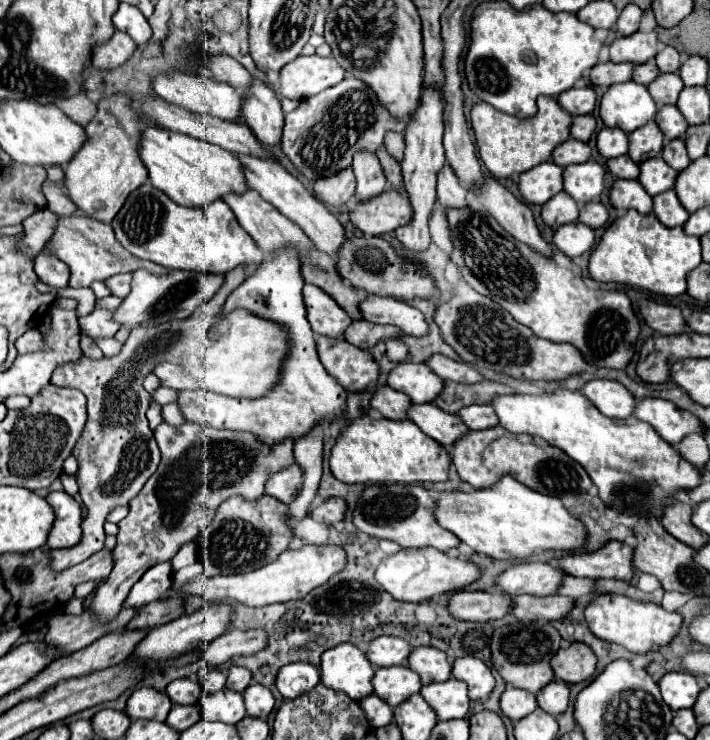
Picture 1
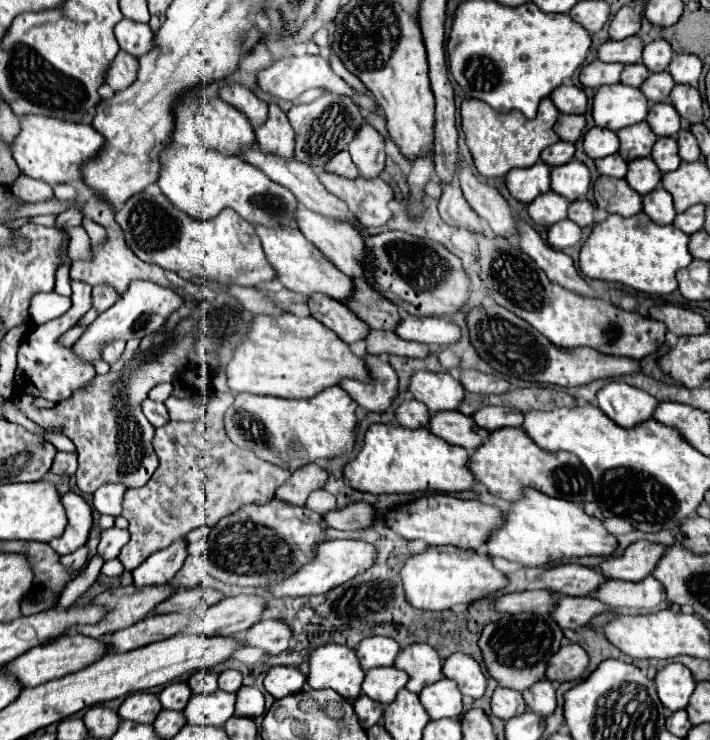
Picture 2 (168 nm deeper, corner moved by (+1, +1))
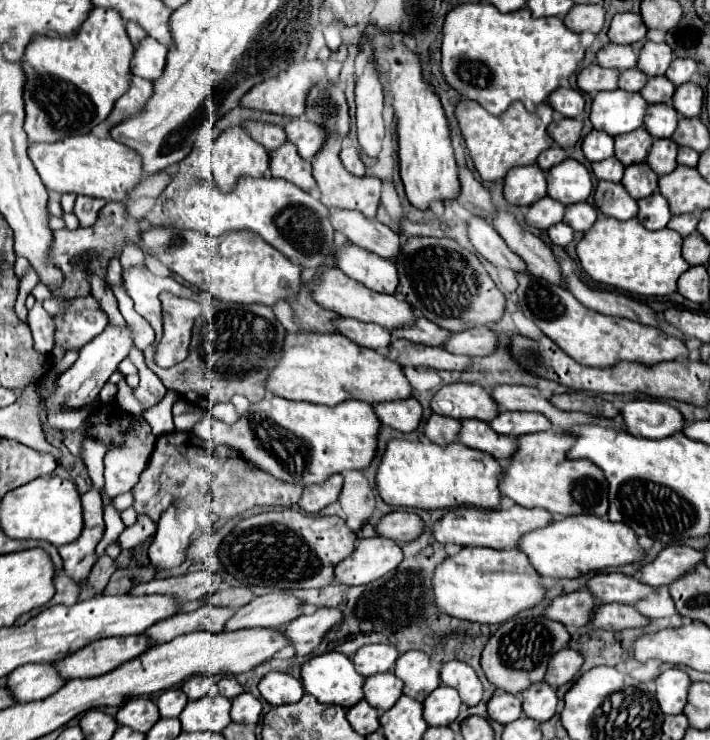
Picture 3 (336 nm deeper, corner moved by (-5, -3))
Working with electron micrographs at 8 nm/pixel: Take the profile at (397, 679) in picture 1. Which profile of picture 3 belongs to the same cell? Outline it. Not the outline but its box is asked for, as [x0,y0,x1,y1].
[365,673,403,713]

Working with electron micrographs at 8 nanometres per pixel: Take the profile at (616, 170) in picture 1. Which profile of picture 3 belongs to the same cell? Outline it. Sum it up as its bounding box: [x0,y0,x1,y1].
[591,157,623,183]

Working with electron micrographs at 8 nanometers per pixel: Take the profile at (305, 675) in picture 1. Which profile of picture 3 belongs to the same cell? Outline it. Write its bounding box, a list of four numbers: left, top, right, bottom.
[259,673,305,707]

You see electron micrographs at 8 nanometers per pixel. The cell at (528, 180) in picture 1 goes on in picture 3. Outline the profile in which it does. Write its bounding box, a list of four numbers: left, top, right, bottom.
[503,165,547,207]

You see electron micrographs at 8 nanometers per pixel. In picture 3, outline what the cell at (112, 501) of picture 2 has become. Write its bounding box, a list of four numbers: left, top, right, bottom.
[103,415,157,499]

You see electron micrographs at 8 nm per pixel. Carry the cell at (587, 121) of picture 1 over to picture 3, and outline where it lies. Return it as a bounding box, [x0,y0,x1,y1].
[547,117,583,151]

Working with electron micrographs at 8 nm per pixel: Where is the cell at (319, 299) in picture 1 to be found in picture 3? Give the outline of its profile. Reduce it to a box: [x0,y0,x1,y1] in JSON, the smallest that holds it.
[335,317,391,349]

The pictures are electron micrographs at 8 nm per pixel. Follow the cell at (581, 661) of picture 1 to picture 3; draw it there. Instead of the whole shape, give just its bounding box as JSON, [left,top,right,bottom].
[545,649,583,689]

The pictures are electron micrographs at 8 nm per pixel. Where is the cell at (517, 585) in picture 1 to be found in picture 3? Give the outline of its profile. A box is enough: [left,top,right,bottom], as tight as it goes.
[587,573,657,605]

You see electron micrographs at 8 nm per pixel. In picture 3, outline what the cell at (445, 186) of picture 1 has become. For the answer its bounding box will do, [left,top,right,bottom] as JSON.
[469,217,527,273]

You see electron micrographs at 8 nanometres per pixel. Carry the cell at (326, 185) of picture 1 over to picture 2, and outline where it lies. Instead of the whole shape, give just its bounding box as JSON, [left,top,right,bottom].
[325,151,359,179]

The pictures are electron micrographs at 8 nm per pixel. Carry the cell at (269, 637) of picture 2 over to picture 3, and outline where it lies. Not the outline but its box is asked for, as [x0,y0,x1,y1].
[283,607,343,655]

